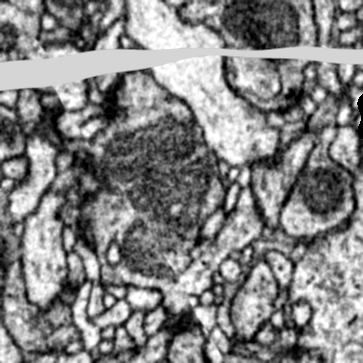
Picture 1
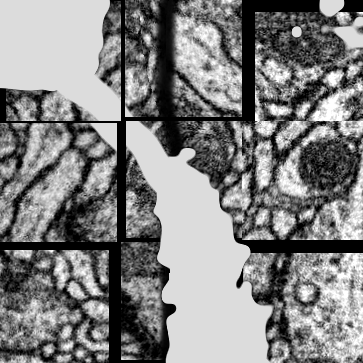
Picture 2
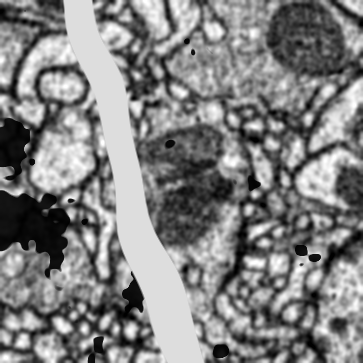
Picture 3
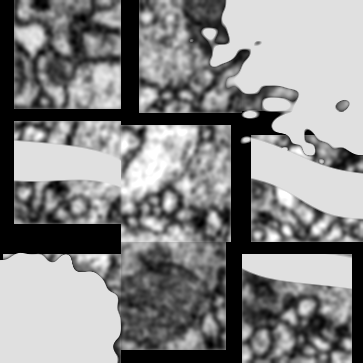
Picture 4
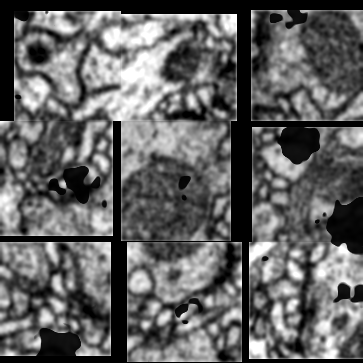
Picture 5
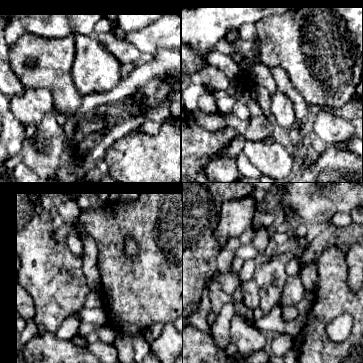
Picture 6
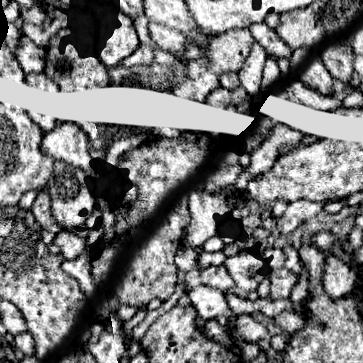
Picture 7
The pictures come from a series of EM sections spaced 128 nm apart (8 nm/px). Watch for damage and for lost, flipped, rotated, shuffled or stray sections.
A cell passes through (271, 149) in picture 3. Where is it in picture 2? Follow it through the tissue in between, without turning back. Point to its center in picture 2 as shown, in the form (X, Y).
(265, 128)

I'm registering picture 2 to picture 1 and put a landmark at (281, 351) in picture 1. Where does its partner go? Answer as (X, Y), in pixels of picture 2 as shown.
(285, 335)

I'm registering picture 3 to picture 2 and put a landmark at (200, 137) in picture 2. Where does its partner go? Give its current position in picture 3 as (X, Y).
(223, 162)

